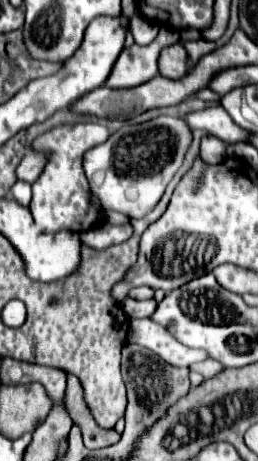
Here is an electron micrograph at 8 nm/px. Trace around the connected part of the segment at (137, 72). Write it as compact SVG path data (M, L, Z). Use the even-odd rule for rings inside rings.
M160 26L160 32L152 44L148 46L132 44L120 52L116 66L112 66L112 74L104 84L108 88L132 88L140 86L142 82L148 82L158 74L160 50L174 42L178 42L178 32L164 30L164 26Z

